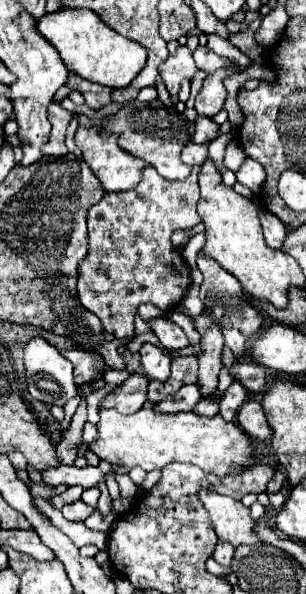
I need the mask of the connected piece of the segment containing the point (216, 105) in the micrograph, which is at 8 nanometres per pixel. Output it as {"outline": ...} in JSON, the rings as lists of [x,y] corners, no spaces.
{"outline":[[[220,69],[204,79],[204,85],[200,93],[196,95],[196,111],[202,117],[214,117],[222,107],[226,99],[226,89],[224,89],[224,77],[234,73],[232,69]]]}

